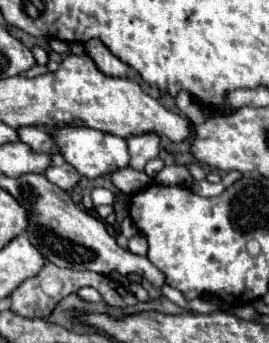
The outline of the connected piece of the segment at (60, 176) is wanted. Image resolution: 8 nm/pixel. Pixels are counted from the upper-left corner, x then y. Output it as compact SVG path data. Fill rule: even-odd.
M61 164L61 166L49 166L47 168L47 172L45 172L45 176L47 176L47 180L49 182L53 182L53 184L57 184L59 188L63 188L63 190L71 190L77 182L79 182L79 174L75 172L75 168L71 166L71 164Z

